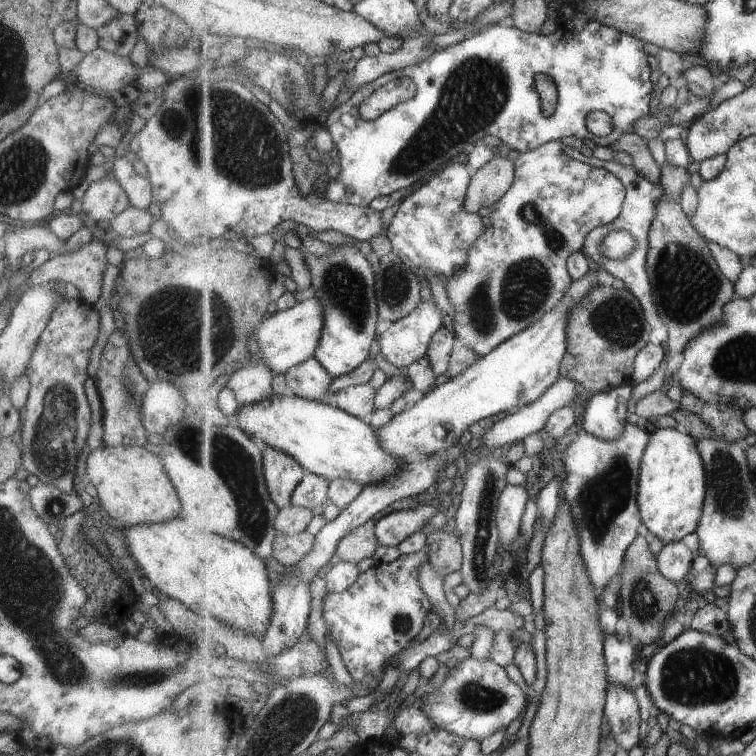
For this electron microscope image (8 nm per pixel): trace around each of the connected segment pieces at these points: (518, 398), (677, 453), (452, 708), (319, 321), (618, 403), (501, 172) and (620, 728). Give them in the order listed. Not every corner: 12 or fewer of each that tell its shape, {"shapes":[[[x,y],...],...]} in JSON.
{"shapes":[[[590,271],[533,327],[377,431],[408,460],[457,445],[477,422],[560,379]],[[681,428],[652,433],[641,468],[645,526],[662,541],[701,527],[709,470]],[[471,656],[418,700],[436,727],[482,741],[525,714],[526,689]],[[312,293],[254,336],[274,374],[316,354],[325,304]],[[626,384],[595,394],[584,413],[585,430],[620,440],[629,425]],[[499,153],[474,172],[467,208],[478,213],[502,200],[517,166]],[[610,684],[605,713],[618,746],[641,744],[644,721],[633,689]]]}

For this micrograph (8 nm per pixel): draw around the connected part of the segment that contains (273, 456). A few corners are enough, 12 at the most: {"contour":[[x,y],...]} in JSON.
{"contour":[[264,445],[265,473],[280,508],[307,470],[290,453]]}

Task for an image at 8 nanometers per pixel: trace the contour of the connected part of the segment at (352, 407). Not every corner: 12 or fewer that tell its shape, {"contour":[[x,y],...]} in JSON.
{"contour":[[370,383],[341,390],[335,404],[364,418],[377,410],[379,390]]}

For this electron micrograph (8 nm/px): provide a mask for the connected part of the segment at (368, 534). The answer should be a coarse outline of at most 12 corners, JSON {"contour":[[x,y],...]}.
{"contour":[[378,518],[347,534],[336,553],[342,561],[377,558]]}

